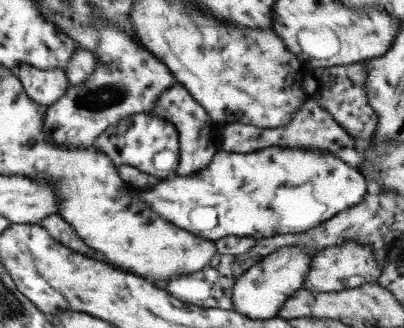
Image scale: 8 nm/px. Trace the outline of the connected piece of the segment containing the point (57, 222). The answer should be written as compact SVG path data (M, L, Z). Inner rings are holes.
M58 214L47 215L44 219L41 219L38 224L50 234L50 237L53 237L64 247L69 247L78 254L100 261L100 263L110 264L104 260L104 257L101 254L98 254L97 251L90 249L77 236L77 233L70 227L70 225L68 225Z

